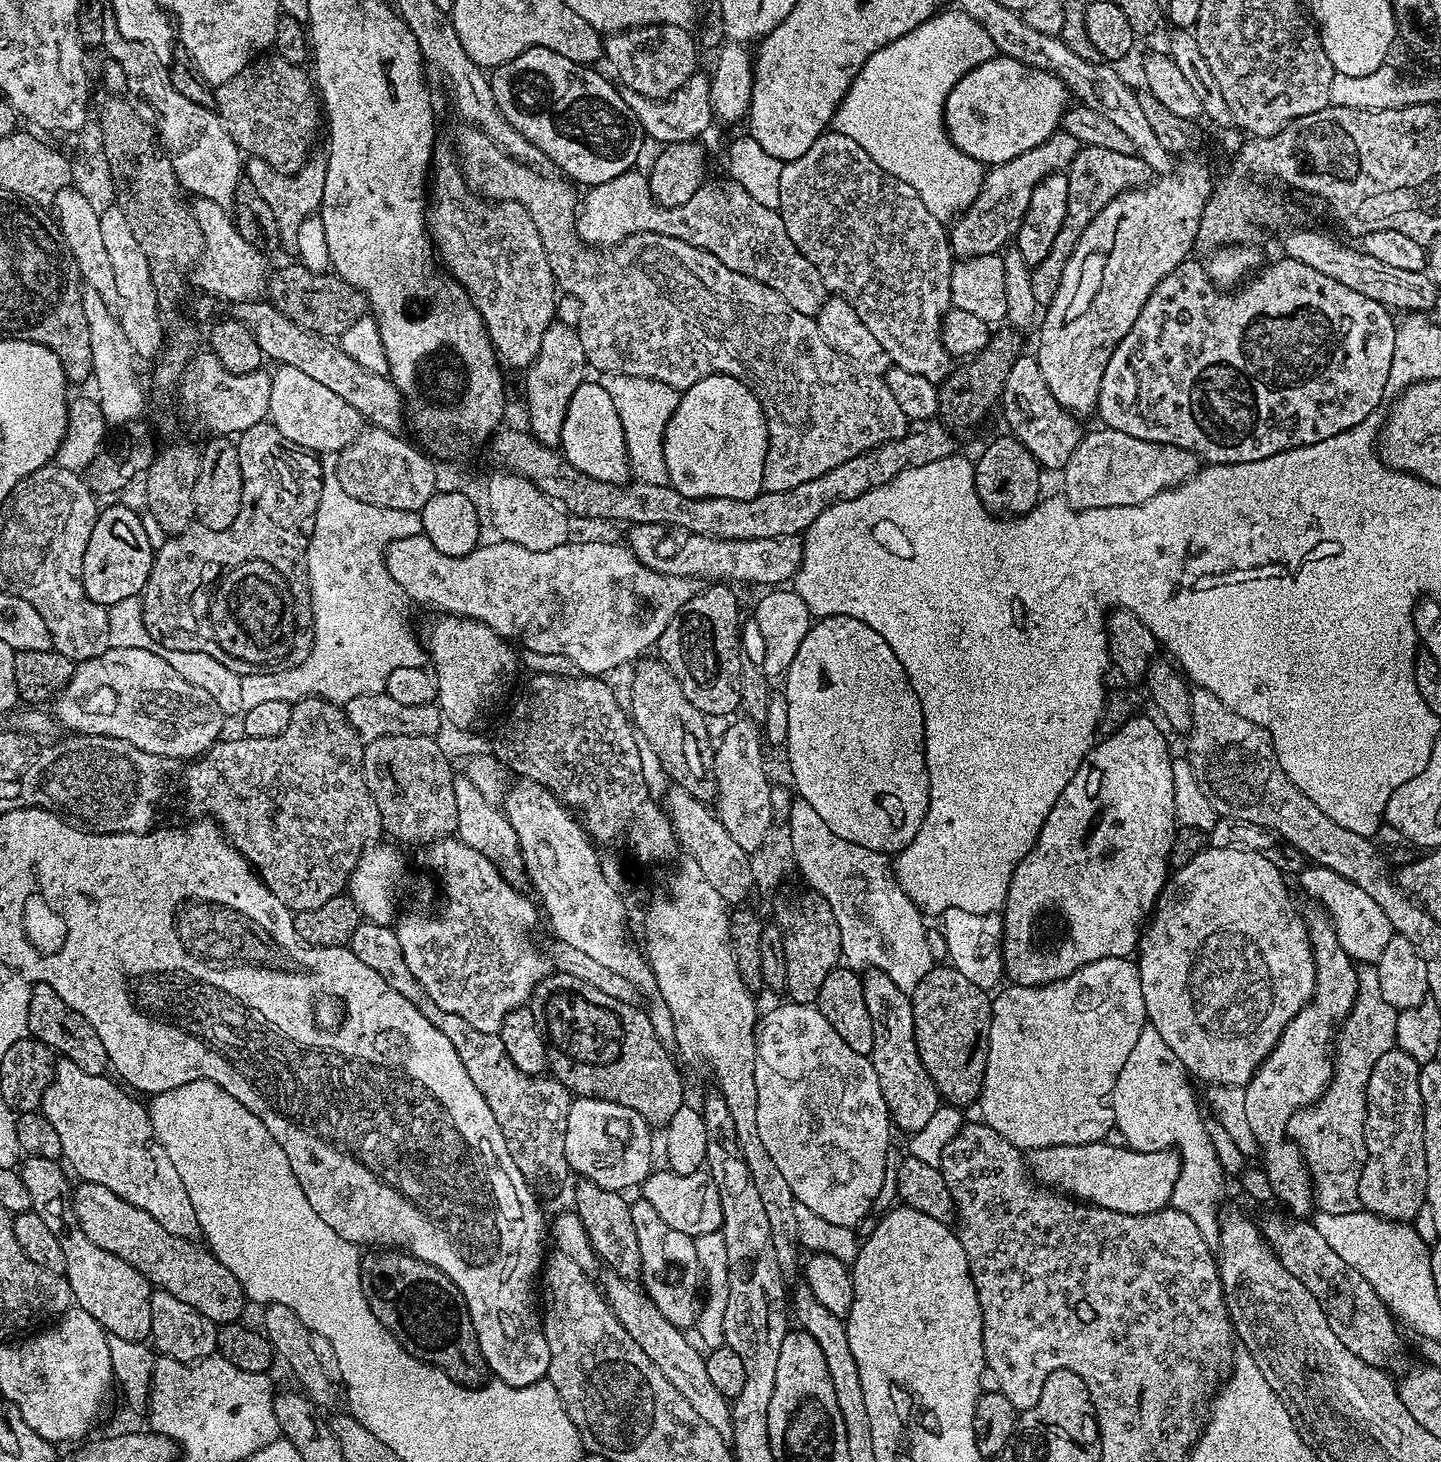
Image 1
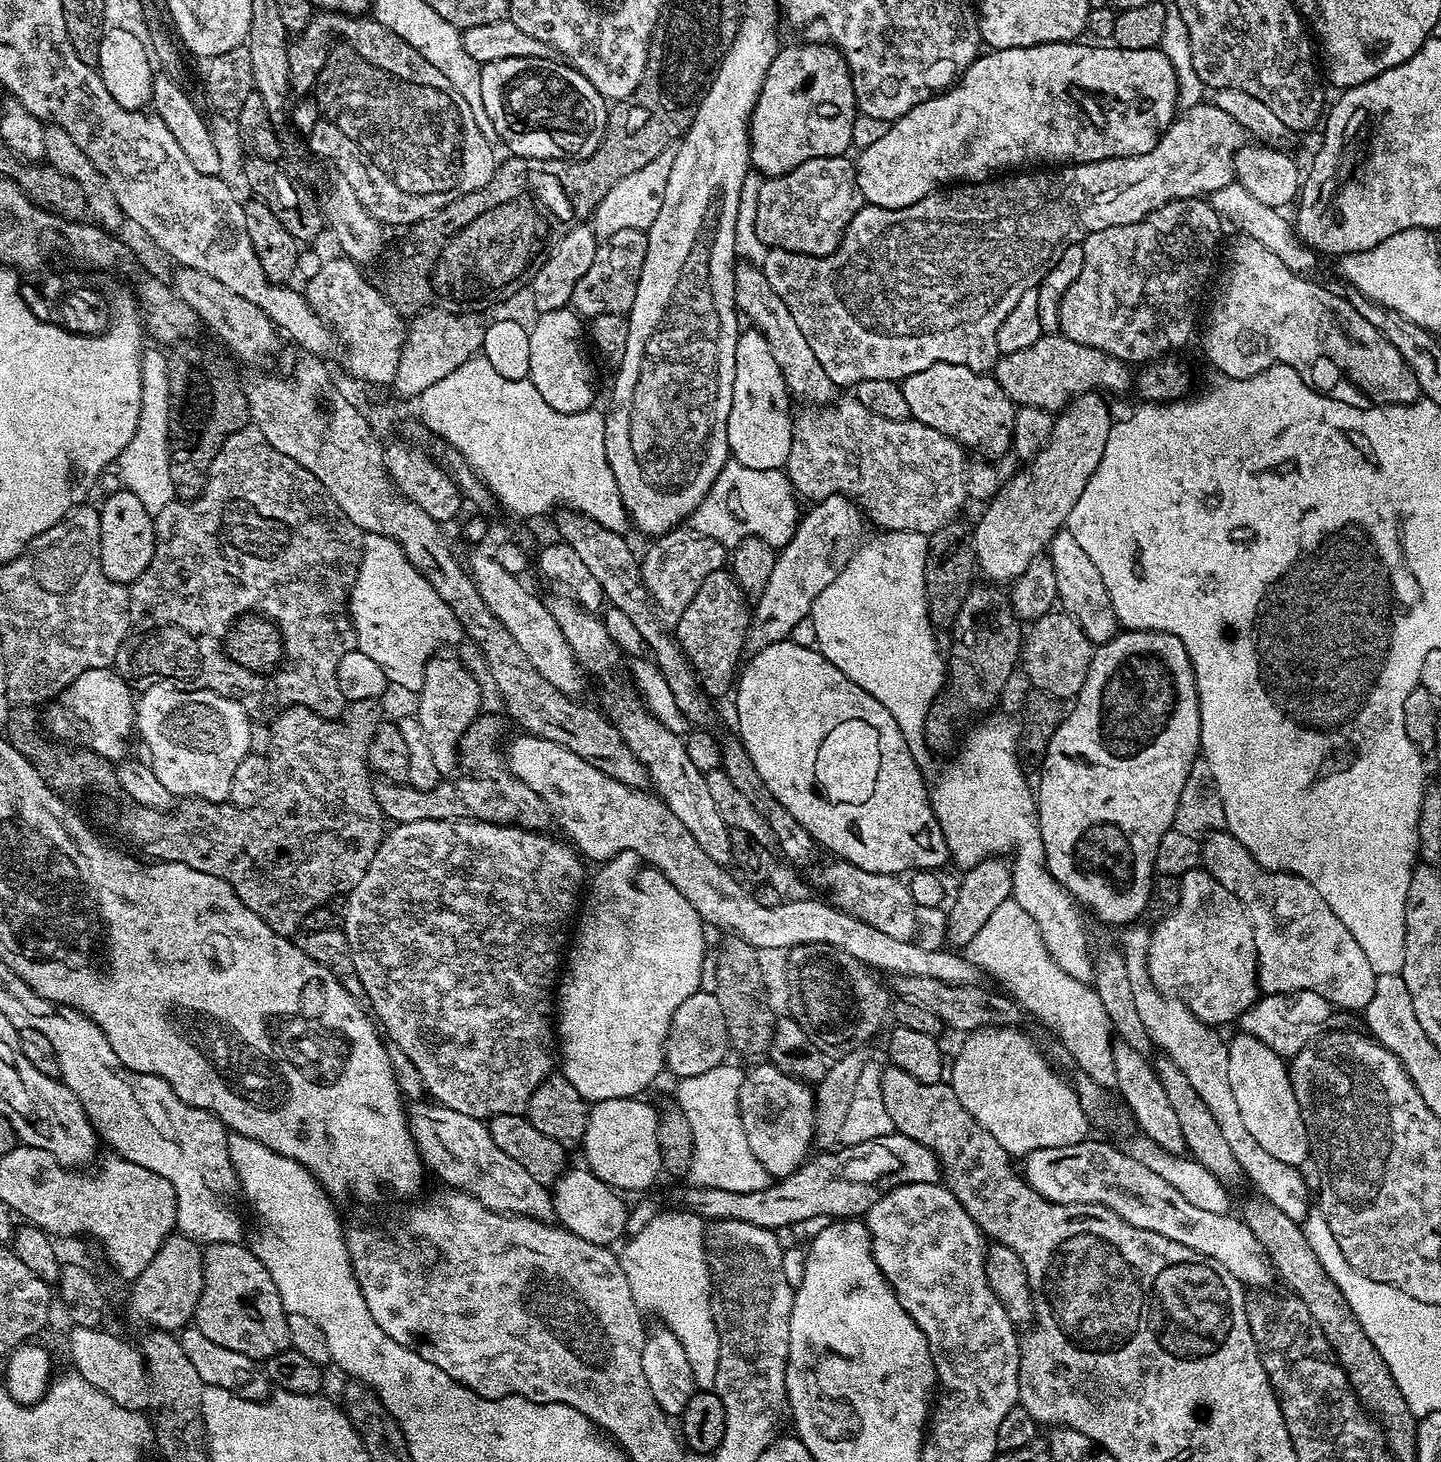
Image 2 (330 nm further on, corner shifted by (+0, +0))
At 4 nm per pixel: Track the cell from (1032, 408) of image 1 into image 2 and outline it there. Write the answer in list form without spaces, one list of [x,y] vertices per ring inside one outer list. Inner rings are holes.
[[[935,364],[926,370],[918,370],[918,374],[910,374],[902,381],[900,389],[906,398],[906,403],[910,405],[911,419],[926,426],[934,426],[934,430],[946,434],[951,440],[958,441],[965,449],[981,448],[992,456],[1000,456],[1013,447],[1015,416],[1018,408],[1012,403],[1006,390],[998,386],[995,375],[975,372],[957,364]]]

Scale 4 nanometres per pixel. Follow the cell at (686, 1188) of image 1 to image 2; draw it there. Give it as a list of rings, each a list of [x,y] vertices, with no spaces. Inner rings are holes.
[[[569,1167],[564,1175],[551,1185],[552,1211],[559,1225],[567,1232],[578,1234],[578,1238],[586,1238],[586,1242],[605,1246],[615,1245],[615,1240],[625,1235],[629,1214],[629,1209],[624,1206],[625,1197],[617,1189],[599,1180],[587,1167],[579,1167]]]

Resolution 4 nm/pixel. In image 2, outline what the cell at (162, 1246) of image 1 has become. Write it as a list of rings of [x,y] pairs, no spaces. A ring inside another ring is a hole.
[[[218,1242],[207,1245],[203,1253],[204,1285],[196,1307],[195,1328],[202,1330],[210,1342],[218,1342],[218,1346],[246,1354],[246,1358],[257,1362],[291,1348],[288,1313],[282,1306],[278,1286],[274,1286],[274,1278],[270,1278],[266,1266],[258,1262],[251,1247]]]

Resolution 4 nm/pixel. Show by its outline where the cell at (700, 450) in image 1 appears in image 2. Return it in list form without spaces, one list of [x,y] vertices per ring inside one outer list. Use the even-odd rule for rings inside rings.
[[[755,330],[741,331],[738,346],[734,354],[734,398],[730,402],[730,418],[726,422],[726,438],[731,459],[742,462],[742,466],[751,466],[753,470],[783,469],[790,458],[792,441],[793,413],[788,413],[790,391],[784,381],[774,354],[770,354],[770,342]]]

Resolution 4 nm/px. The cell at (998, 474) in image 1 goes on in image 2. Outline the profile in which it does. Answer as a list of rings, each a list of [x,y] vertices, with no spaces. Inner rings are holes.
[[[973,586],[969,590],[950,627],[952,656],[950,652],[946,660],[944,691],[936,697],[924,727],[924,739],[929,749],[946,751],[952,743],[957,743],[956,731],[960,727],[963,729],[971,716],[983,717],[991,713],[995,709],[992,707],[999,702],[1012,671],[1015,668],[1017,671],[1021,663],[1025,629],[1012,609],[1009,593],[1000,586],[988,587],[992,588]]]

